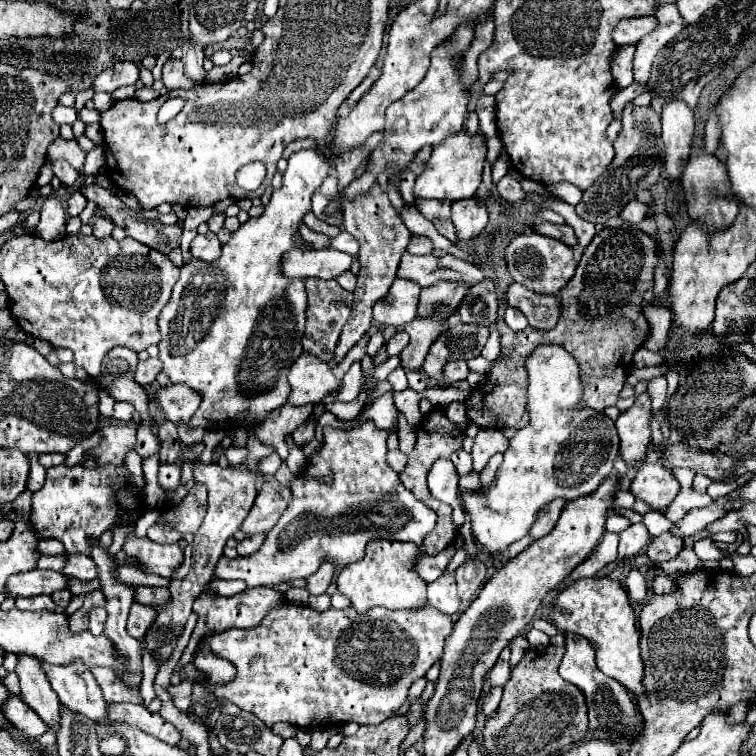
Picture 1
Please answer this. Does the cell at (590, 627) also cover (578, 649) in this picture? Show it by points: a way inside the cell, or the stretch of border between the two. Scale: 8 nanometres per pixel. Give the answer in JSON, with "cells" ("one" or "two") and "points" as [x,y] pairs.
{"cells":"two","points":[[565,634],[575,633],[587,639],[595,649],[597,668],[605,676],[620,682],[637,698]]}

